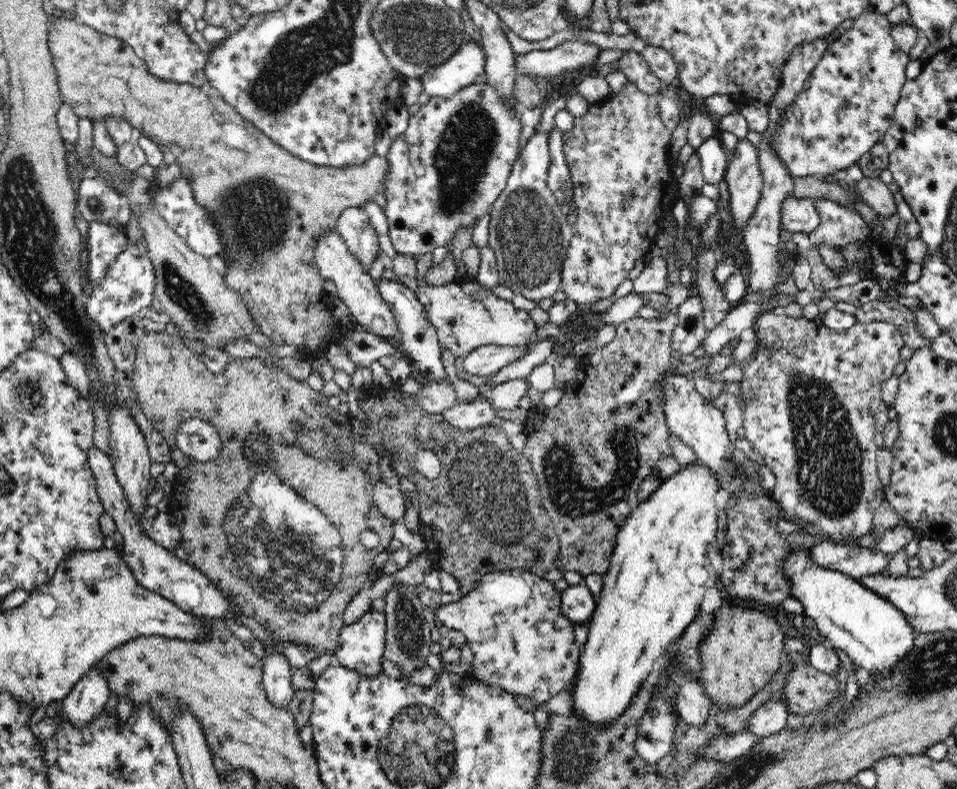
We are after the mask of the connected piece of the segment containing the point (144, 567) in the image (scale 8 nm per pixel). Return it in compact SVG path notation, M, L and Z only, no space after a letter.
M92 444L87 450L87 457L100 500L104 503L108 514L112 516L120 535L124 537L123 559L133 572L136 582L140 586L166 597L188 612L204 614L204 616L214 619L234 618L240 624L234 615L234 612L239 609L238 606L228 600L202 571L195 569L186 560L178 559L174 552L158 546L150 540L149 533L145 534L140 529L135 516L132 515L127 502L125 502L123 490L121 490L120 483L117 482L113 462L109 455Z

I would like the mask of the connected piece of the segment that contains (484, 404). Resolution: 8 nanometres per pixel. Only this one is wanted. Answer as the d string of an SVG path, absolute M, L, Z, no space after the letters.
M480 394L475 402L460 402L443 413L444 420L458 430L476 430L492 420L495 415L492 399L488 394Z

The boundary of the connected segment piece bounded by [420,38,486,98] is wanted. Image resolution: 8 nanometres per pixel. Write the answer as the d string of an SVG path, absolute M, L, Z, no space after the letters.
M467 38L455 54L438 67L420 76L423 91L432 97L451 97L459 90L478 82L485 74L483 47Z

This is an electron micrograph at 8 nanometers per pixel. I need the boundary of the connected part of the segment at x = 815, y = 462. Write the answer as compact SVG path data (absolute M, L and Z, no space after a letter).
M772 309L760 312L757 316L756 340L758 340L758 346L756 346L754 354L744 358L744 362L742 362L742 370L744 370L744 378L740 382L742 398L737 398L737 400L740 403L740 407L742 407L743 424L738 438L746 438L748 442L751 442L751 446L762 456L768 468L778 478L776 484L774 484L773 498L775 498L777 504L782 506L784 518L790 520L790 522L798 522L798 524L804 522L806 526L812 526L812 528L806 528L804 534L812 534L812 536L820 536L822 540L830 540L830 542L836 542L836 544L844 544L844 542L856 540L860 536L866 537L866 534L870 533L874 510L885 499L885 487L880 481L878 463L876 462L878 446L874 443L874 434L877 432L876 418L874 416L876 416L876 412L882 404L882 386L884 386L886 380L892 378L896 365L901 361L900 350L904 348L905 341L903 334L900 333L900 330L894 324L879 321L868 324L857 323L853 328L844 331L844 334L836 334L836 332L829 329L828 334L824 334L822 340L828 340L828 336L830 336L830 348L828 348L826 360L822 360L816 354L820 350L814 348L814 346L822 346L822 342L818 342L820 336L806 336L806 332L809 330L808 322L810 320L806 320L804 316L802 318L790 318L786 314L776 314L776 312L772 312Z

